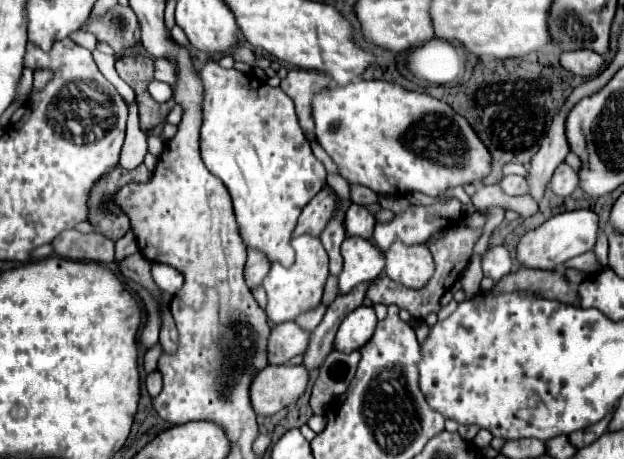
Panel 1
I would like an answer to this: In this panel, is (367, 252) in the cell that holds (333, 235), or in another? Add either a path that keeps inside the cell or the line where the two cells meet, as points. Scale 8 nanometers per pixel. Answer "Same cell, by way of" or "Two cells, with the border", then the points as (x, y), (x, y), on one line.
Two cells, with the border (338, 277), (343, 268), (341, 245), (342, 242), (346, 239), (347, 235)

